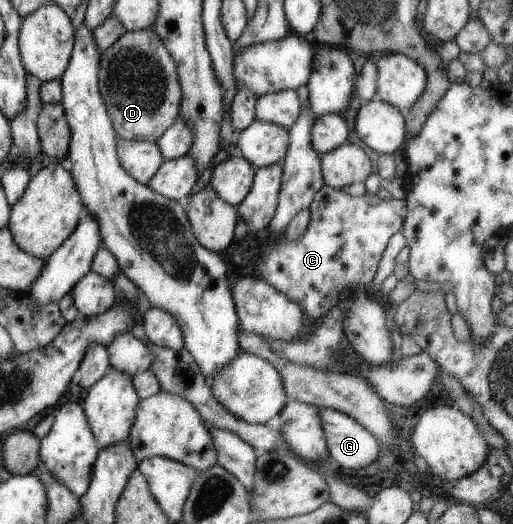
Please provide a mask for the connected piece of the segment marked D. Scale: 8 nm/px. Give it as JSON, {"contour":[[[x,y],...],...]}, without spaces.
{"contour":[[[150,28],[124,32],[100,52],[98,89],[118,138],[155,142],[178,116],[181,98],[175,63]]]}

